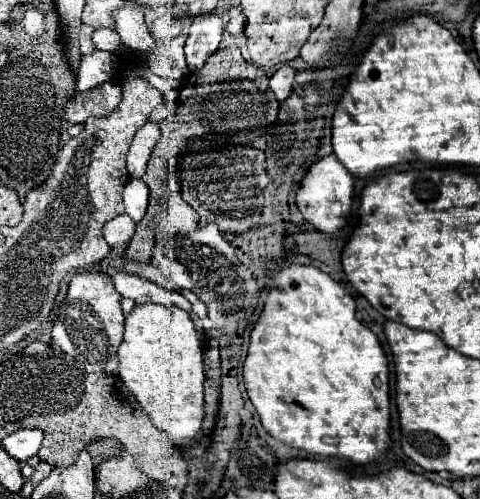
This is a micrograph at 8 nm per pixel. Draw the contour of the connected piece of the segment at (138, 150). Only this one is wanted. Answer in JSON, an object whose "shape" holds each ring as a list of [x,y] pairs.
{"shape":[[[147,120],[147,124],[135,134],[135,140],[127,156],[127,170],[133,178],[143,178],[157,138],[159,138],[159,124],[153,120]]]}

